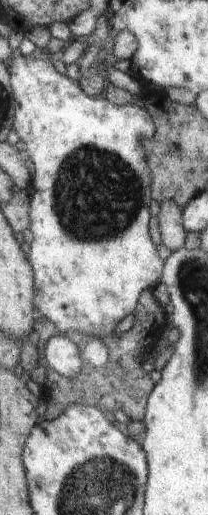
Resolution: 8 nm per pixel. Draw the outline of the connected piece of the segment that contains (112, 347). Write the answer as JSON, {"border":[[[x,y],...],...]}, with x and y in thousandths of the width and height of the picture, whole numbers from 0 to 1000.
{"border":[[[731,561],[692,563],[678,569],[663,590],[663,616],[630,639],[572,649],[577,652],[558,649],[505,649],[505,652],[481,656],[519,678],[510,709],[486,717],[428,715],[428,703],[399,691],[399,711],[423,717],[413,730],[351,736],[313,734],[313,730],[274,726],[274,722],[236,711],[216,691],[226,662],[245,654],[284,649],[274,635],[245,621],[226,621],[207,612],[168,621],[159,625],[159,639],[178,652],[173,666],[188,685],[183,709],[212,711],[226,722],[226,738],[212,748],[226,748],[226,742],[245,738],[245,742],[274,746],[284,761],[303,761],[317,773],[327,773],[341,761],[351,761],[351,765],[380,765],[380,761],[389,761],[380,769],[404,771],[418,767],[423,783],[490,798],[591,796],[630,817],[692,816],[702,784],[721,761],[750,746],[736,744],[726,728],[688,718],[688,691],[745,687],[755,682],[745,649],[764,649],[764,645],[784,641],[784,625],[803,625],[808,619],[793,619],[793,608],[788,614],[760,614],[784,608],[784,602],[769,586],[736,573]]]}

